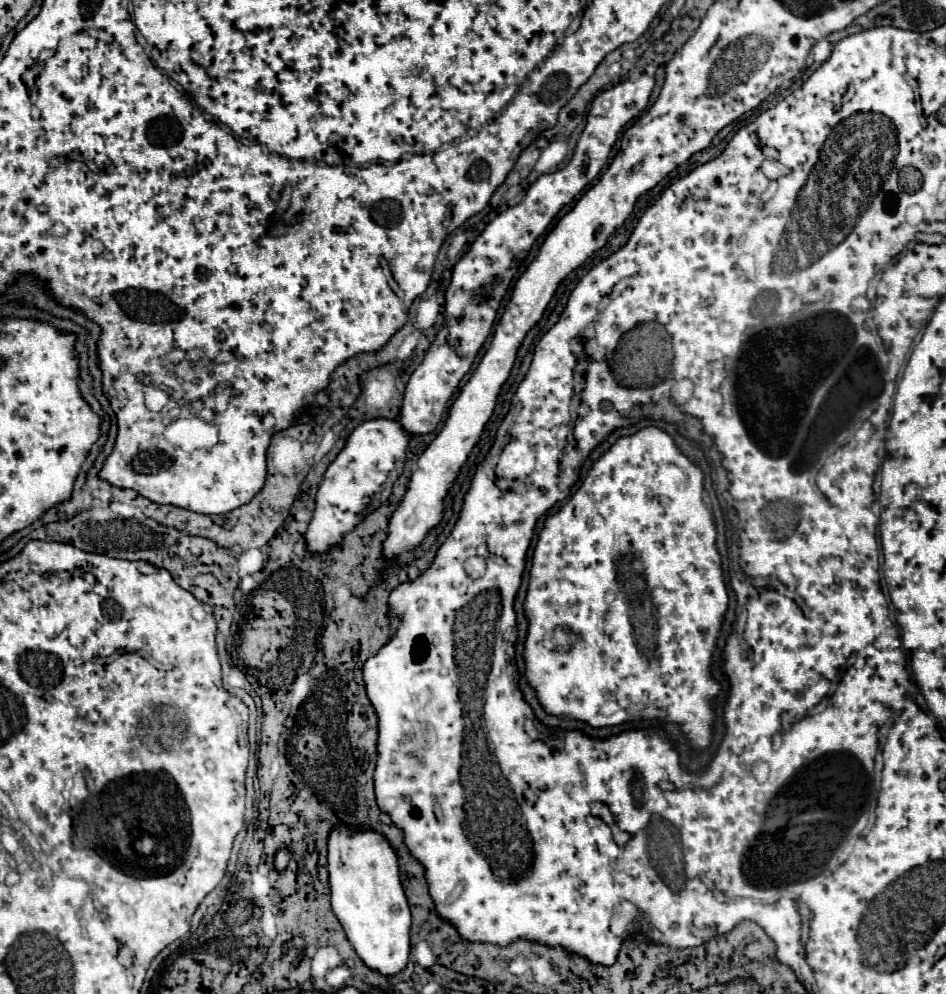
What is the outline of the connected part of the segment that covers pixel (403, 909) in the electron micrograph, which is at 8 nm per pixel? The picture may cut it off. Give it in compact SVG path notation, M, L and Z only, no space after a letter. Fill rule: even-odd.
M331 830L327 840L331 908L359 958L385 976L399 974L409 958L411 914L391 842L375 830Z

